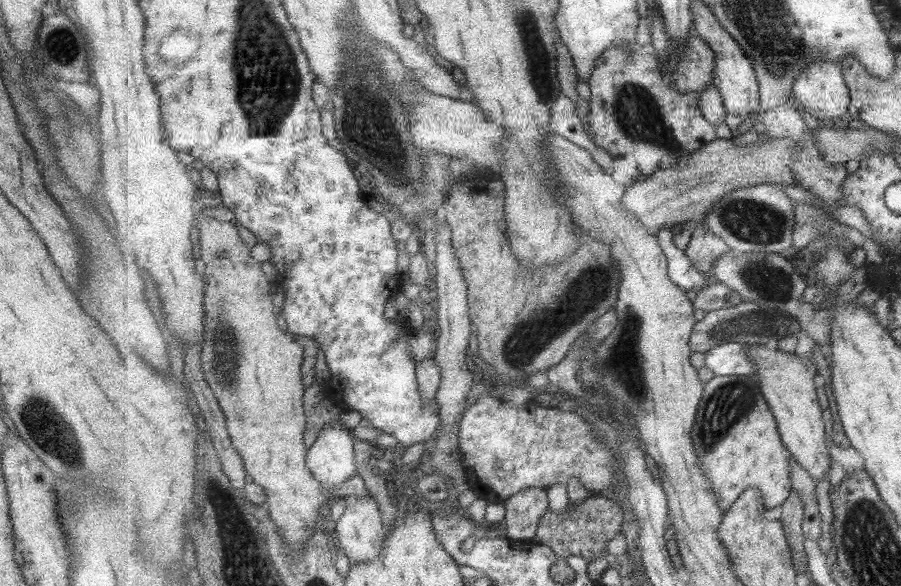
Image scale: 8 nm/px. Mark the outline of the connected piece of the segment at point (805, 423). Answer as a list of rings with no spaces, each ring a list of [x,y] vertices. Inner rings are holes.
[[[749,344],[751,360],[754,361],[758,372],[754,375],[760,382],[764,397],[771,403],[771,410],[775,411],[778,429],[782,435],[784,446],[796,461],[814,478],[815,482],[823,480],[833,466],[832,448],[827,448],[825,440],[825,420],[823,408],[817,396],[815,378],[817,365],[811,358],[799,358],[795,354],[767,349],[761,344]]]

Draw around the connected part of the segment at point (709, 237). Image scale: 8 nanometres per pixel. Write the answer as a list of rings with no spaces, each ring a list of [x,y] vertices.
[[[702,221],[696,225],[686,253],[700,271],[710,275],[715,262],[730,249],[721,236],[715,234]]]

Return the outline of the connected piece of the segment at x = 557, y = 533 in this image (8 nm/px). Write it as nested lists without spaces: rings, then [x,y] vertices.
[[[593,495],[581,501],[574,508],[558,513],[547,511],[540,520],[539,528],[533,538],[535,543],[551,548],[559,557],[565,560],[571,556],[581,556],[587,562],[593,562],[608,551],[609,542],[618,537],[623,528],[623,508],[615,498],[604,495]]]

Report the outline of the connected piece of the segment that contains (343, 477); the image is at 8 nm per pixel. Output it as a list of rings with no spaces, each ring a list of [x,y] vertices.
[[[338,422],[333,423],[329,427],[325,427],[320,432],[319,438],[315,441],[315,444],[309,449],[307,466],[309,470],[314,474],[314,477],[319,479],[319,482],[323,484],[343,484],[348,480],[351,480],[357,474],[357,458],[355,458],[355,444],[356,438],[353,436],[351,430],[344,428]]]

